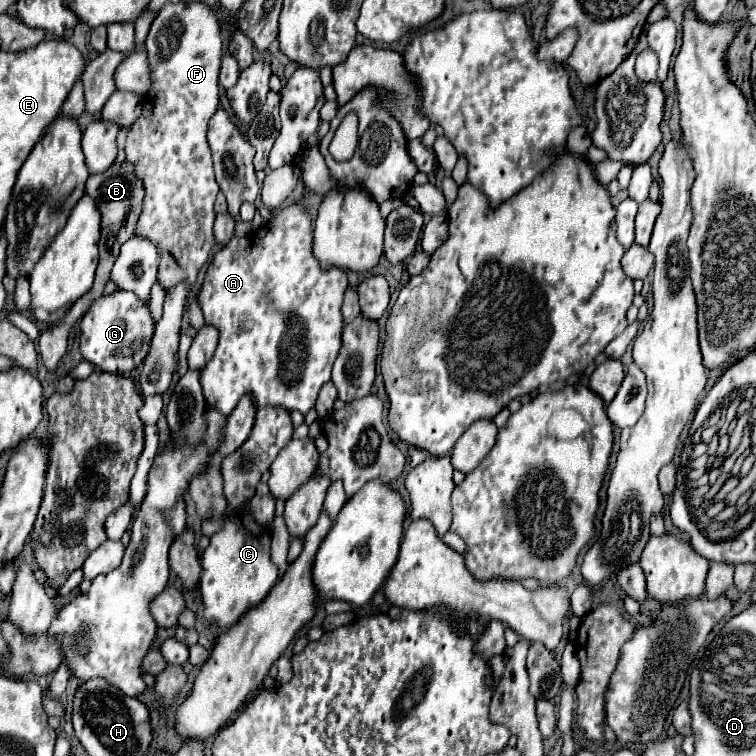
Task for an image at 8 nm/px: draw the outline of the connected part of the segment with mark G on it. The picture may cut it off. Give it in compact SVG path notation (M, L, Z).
M116 290L110 296L100 296L92 302L80 322L80 352L102 372L128 374L128 368L142 364L150 350L154 334L154 318L150 314L150 302L140 302L136 294Z

